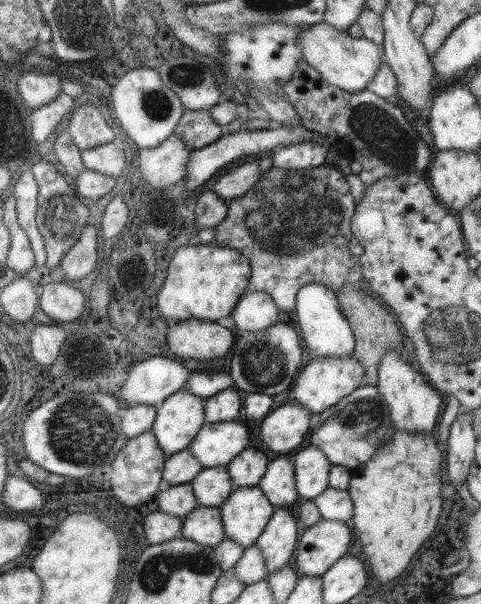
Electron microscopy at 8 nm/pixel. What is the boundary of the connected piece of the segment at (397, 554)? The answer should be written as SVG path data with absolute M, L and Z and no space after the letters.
M395 429L389 442L379 446L375 454L365 462L350 470L349 486L346 492L353 504L353 514L349 522L351 529L363 544L365 560L373 572L373 576L379 582L389 582L391 578L397 578L403 568L409 564L411 554L417 552L417 548L425 542L425 538L433 532L439 510L441 510L441 498L439 498L439 466L443 450L439 448L432 434L409 434Z

